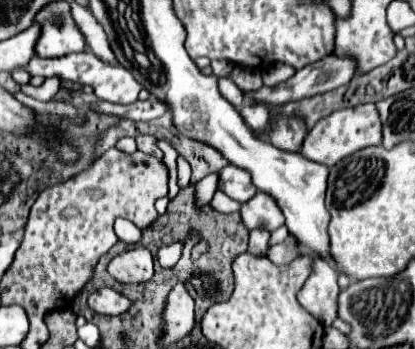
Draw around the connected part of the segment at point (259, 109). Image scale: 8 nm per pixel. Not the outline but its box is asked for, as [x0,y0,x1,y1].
[239,104,267,130]

